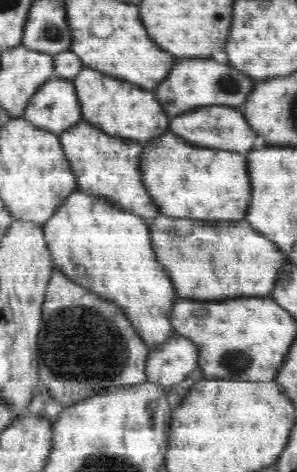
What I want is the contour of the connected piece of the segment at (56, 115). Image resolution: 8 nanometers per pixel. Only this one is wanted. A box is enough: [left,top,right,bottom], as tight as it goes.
[22,77,83,134]

